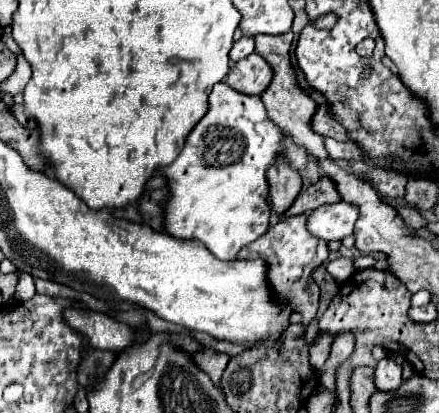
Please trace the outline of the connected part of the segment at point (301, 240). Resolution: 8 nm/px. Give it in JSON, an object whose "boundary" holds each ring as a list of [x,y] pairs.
{"boundary":[[[295,215],[295,217],[281,219],[281,223],[277,223],[275,227],[269,227],[269,231],[263,237],[243,247],[237,259],[261,257],[267,263],[267,271],[269,271],[267,281],[271,289],[275,291],[275,297],[279,299],[279,303],[287,303],[287,307],[291,307],[293,313],[301,313],[303,317],[301,323],[307,327],[315,319],[317,307],[319,307],[319,287],[309,277],[311,277],[311,271],[327,259],[329,249],[325,241],[315,239],[311,233],[307,233],[305,223],[307,223],[307,215]]]}

